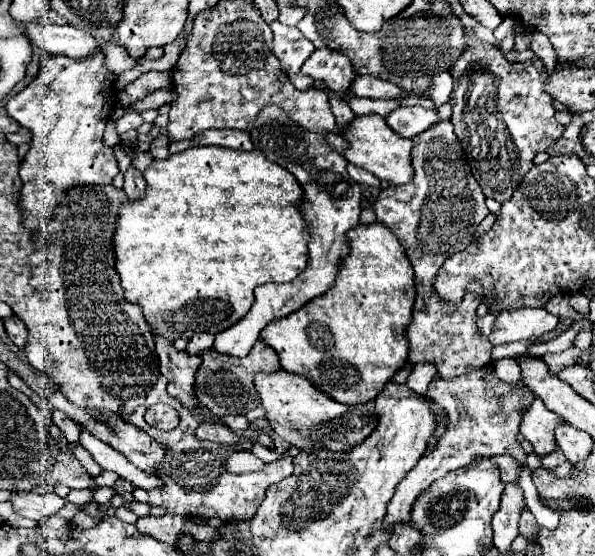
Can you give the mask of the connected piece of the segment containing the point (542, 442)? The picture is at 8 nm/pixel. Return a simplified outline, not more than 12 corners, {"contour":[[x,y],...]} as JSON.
{"contour":[[535,398],[521,434],[539,458],[555,450],[561,416]]}

